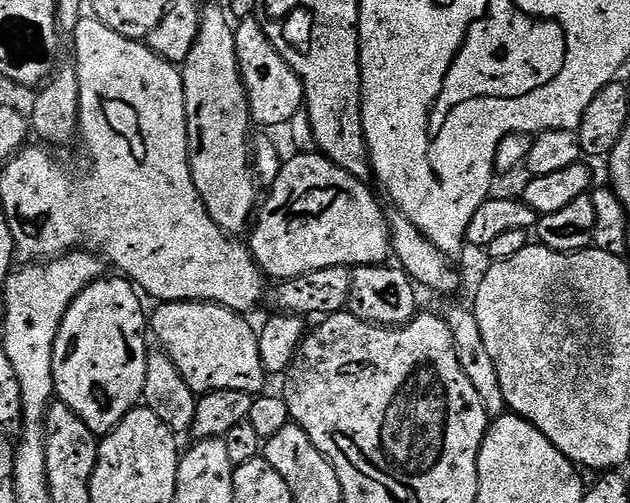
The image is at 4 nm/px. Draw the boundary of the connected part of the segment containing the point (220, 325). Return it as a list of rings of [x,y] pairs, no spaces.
[[[164,302],[154,307],[155,315],[149,318],[149,330],[158,345],[177,364],[177,372],[189,384],[196,395],[202,396],[211,390],[236,390],[255,396],[269,381],[267,369],[263,367],[259,351],[259,335],[256,327],[251,327],[244,315],[234,310],[218,306],[216,302]]]

